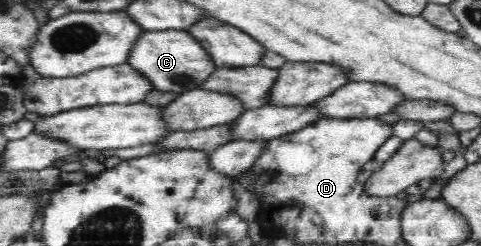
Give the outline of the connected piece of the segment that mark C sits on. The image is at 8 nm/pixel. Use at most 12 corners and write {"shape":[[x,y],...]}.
{"shape":[[146,30],[127,62],[180,95],[218,69],[185,30]]}

